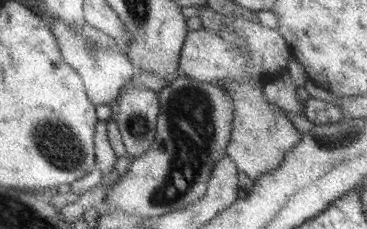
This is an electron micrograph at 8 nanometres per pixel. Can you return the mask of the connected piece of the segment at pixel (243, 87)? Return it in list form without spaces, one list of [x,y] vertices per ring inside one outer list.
[[[268,80],[220,81],[226,97],[232,101],[234,111],[230,140],[226,149],[227,156],[232,159],[239,171],[245,172],[252,180],[278,168],[286,158],[286,153],[294,150],[303,137],[292,125],[284,110],[268,102],[262,81]]]

